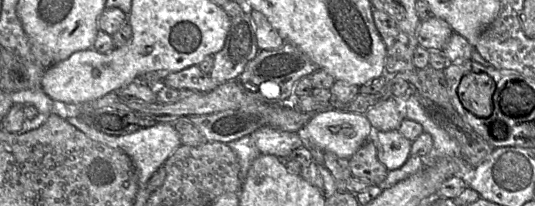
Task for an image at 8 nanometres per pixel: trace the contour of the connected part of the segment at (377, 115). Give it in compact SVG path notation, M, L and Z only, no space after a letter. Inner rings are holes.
M391 96L368 109L364 114L374 130L398 130L401 122L406 118L406 101L409 96Z

